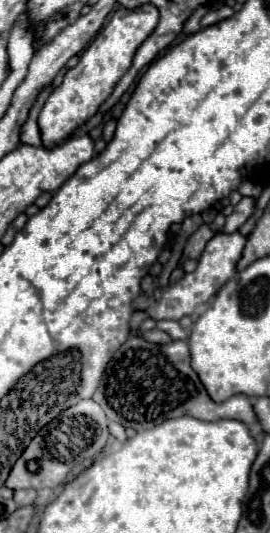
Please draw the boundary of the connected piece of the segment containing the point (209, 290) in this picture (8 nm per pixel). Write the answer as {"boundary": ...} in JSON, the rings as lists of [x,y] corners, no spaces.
{"boundary":[[[217,233],[205,247],[201,259],[199,259],[199,267],[193,273],[185,273],[181,281],[177,281],[175,285],[169,285],[161,297],[161,301],[153,301],[147,299],[145,295],[137,297],[135,309],[145,309],[155,321],[159,319],[173,319],[179,321],[185,315],[195,315],[205,303],[209,303],[209,299],[229,281],[235,277],[237,273],[237,263],[243,255],[247,237],[241,233],[233,233],[233,235],[225,235],[225,233]]]}

